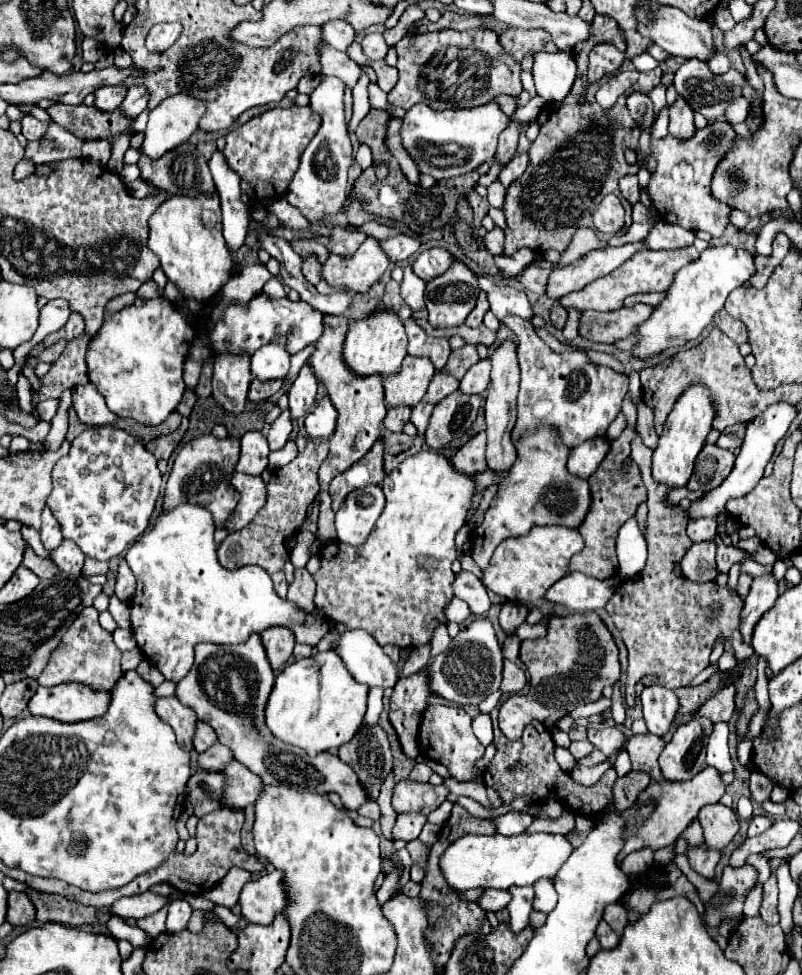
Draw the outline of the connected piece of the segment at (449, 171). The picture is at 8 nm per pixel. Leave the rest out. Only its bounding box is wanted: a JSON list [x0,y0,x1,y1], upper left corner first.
[401,101,509,179]

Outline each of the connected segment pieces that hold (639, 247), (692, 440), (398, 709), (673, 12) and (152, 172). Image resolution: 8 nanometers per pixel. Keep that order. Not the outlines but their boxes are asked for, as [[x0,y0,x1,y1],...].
[[547,241,645,297],[651,385,713,487],[389,669,431,757],[635,1,715,61],[137,143,217,197]]

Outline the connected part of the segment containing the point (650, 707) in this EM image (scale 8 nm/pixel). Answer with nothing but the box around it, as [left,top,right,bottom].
[641,685,679,735]

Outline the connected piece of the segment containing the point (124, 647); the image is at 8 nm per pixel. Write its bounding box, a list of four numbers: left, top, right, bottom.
[113,629,137,651]

